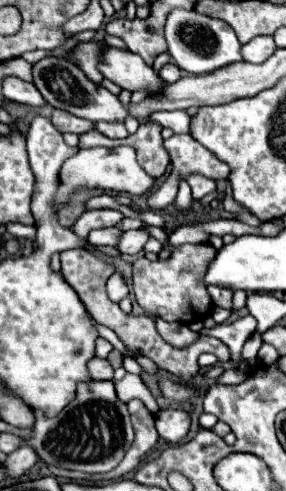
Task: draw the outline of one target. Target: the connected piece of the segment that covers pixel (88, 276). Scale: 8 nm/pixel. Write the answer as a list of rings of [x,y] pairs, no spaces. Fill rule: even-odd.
[[[74,248],[74,250],[64,250],[60,254],[62,258],[62,276],[66,278],[66,282],[78,292],[80,300],[84,302],[86,310],[90,312],[90,316],[102,324],[102,326],[108,326],[112,328],[118,338],[126,344],[126,348],[136,356],[148,356],[156,362],[158,368],[178,376],[182,382],[190,384],[192,379],[200,370],[198,364],[198,357],[204,352],[212,352],[218,356],[220,362],[228,362],[230,360],[230,350],[224,342],[220,342],[218,338],[212,338],[212,336],[204,336],[200,334],[196,342],[192,342],[190,346],[184,346],[184,348],[174,348],[170,346],[168,342],[162,340],[162,336],[158,334],[156,326],[154,326],[154,318],[148,316],[148,314],[142,314],[142,316],[134,316],[134,314],[126,314],[120,310],[120,306],[116,302],[112,302],[106,294],[106,280],[110,278],[110,274],[114,274],[114,264],[106,262],[104,258],[96,256],[92,250],[84,250],[84,248]]]

